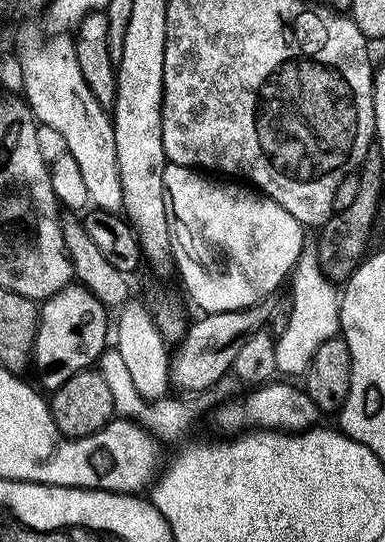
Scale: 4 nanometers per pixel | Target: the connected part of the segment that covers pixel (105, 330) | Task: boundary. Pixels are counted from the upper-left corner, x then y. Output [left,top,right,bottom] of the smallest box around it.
[31,283,111,391]

